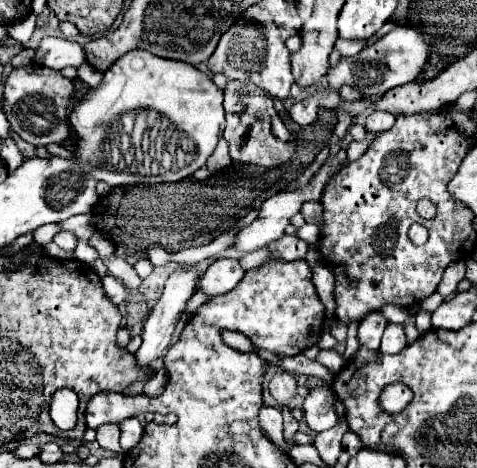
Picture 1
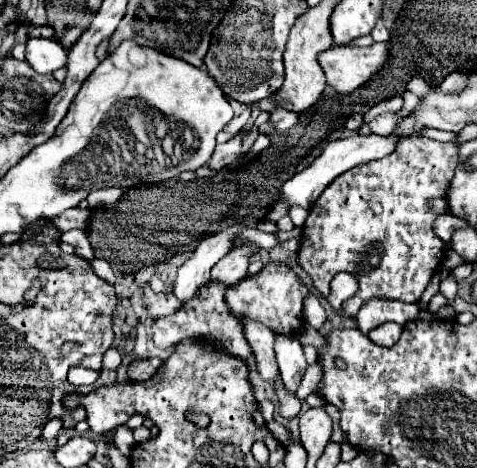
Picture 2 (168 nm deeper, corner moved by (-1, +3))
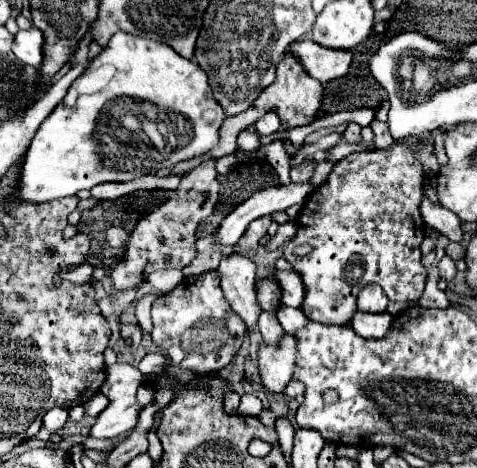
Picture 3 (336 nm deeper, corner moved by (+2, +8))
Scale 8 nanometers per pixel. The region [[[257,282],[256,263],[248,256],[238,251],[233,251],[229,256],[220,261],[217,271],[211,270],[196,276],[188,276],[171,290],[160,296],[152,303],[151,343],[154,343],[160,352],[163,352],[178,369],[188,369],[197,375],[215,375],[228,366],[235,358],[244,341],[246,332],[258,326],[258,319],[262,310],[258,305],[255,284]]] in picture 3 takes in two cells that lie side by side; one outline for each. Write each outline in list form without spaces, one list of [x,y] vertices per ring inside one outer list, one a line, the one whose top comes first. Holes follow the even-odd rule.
[[[233,251],[220,261],[217,271],[227,305],[243,320],[247,331],[254,330],[262,313],[255,291],[256,263],[243,253]]]
[[[211,270],[188,276],[152,303],[151,343],[163,352],[178,369],[188,369],[197,375],[215,375],[235,358],[244,341],[247,328],[243,320],[227,305],[218,271]]]

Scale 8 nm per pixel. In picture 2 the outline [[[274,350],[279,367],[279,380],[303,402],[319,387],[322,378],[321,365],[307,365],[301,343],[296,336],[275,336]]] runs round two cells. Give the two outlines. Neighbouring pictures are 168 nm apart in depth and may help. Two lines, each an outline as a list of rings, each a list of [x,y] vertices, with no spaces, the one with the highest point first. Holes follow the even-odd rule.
[[[275,336],[274,350],[279,367],[280,381],[285,388],[295,394],[300,387],[301,378],[308,369],[301,343],[296,336]]]
[[[319,363],[308,366],[301,378],[300,387],[297,387],[297,392],[294,395],[303,402],[308,395],[317,391],[321,378],[322,370]]]

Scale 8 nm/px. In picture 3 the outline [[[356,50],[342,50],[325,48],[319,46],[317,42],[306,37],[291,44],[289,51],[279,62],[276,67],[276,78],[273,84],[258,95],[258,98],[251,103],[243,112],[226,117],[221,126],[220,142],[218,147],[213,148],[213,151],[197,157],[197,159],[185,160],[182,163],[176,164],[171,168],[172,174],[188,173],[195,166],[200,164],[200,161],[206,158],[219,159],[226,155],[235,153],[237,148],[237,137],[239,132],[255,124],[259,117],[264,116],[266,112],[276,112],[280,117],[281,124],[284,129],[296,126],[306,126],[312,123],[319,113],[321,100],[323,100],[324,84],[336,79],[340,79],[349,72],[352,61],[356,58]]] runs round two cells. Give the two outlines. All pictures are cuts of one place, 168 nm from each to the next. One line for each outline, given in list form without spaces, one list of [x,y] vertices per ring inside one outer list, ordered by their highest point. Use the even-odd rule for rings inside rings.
[[[306,37],[291,44],[290,52],[299,58],[310,76],[325,84],[340,79],[349,72],[356,50],[325,48]]]
[[[287,51],[286,55],[279,62],[276,67],[276,78],[273,84],[270,84],[267,88],[258,95],[258,98],[251,103],[248,108],[245,108],[243,112],[226,117],[221,126],[220,142],[218,147],[213,148],[213,151],[197,157],[197,159],[185,160],[182,163],[176,164],[171,168],[172,174],[188,173],[193,170],[195,166],[200,164],[200,161],[206,160],[206,158],[219,159],[226,155],[235,153],[237,148],[237,137],[239,132],[243,132],[244,129],[255,124],[259,120],[259,117],[264,116],[266,112],[276,112],[280,117],[281,124],[284,129],[296,126],[306,126],[312,123],[319,113],[321,107],[321,100],[323,100],[324,84],[310,76],[309,72],[306,72],[299,58]]]

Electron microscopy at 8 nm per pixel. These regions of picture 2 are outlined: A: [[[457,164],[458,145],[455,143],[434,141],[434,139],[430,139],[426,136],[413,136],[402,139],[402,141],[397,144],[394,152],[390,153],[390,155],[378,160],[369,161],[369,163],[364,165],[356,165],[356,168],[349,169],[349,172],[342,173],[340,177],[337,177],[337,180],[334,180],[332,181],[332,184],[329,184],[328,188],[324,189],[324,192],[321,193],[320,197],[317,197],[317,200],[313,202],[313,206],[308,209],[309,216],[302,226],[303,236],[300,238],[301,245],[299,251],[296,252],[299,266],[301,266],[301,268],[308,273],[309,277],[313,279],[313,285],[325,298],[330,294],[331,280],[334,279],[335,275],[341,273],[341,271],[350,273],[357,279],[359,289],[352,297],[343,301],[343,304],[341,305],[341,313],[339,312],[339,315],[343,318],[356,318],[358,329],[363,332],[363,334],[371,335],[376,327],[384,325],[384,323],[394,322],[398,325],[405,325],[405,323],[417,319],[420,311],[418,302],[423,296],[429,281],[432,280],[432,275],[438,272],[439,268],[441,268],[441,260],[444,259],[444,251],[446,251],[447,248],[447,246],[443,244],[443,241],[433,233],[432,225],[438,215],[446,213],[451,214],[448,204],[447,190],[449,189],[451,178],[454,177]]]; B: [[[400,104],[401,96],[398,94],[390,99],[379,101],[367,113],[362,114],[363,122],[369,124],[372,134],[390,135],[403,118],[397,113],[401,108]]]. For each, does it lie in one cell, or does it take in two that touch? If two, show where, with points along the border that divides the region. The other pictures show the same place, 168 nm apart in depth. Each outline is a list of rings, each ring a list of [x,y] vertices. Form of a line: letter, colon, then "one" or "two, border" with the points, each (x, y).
A: two, border (417, 304), (392, 298), (369, 298), (358, 309), (356, 317)
B: two, border (396, 112), (389, 111), (384, 114), (378, 114), (368, 123)

